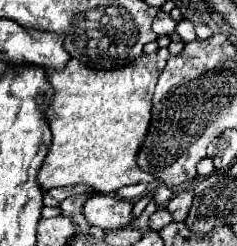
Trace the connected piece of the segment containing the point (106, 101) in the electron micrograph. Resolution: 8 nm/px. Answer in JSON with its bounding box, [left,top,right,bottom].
[37,47,169,193]

